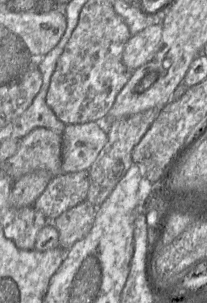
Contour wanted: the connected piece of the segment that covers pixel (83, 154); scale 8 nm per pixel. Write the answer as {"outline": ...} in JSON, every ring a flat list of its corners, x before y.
{"outline":[[101,122,69,124,62,135,62,172,88,170,107,143,106,126]]}

